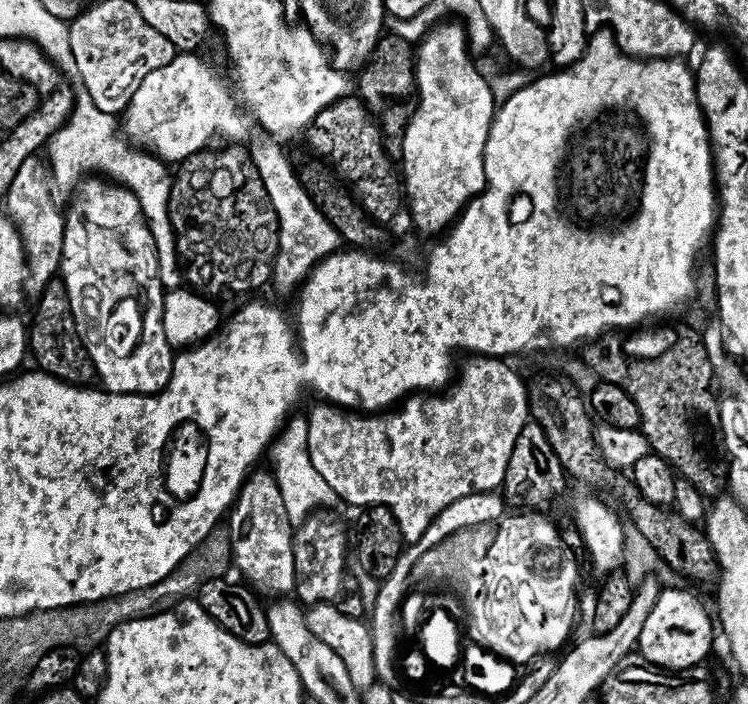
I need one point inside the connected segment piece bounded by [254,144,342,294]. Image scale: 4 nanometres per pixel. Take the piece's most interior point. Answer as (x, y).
(306, 237)

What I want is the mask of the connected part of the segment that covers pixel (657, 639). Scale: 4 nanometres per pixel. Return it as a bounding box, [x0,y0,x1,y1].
[638,587,714,670]

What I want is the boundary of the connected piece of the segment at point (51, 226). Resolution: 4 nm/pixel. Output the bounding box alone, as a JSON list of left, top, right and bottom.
[6,157,65,298]

